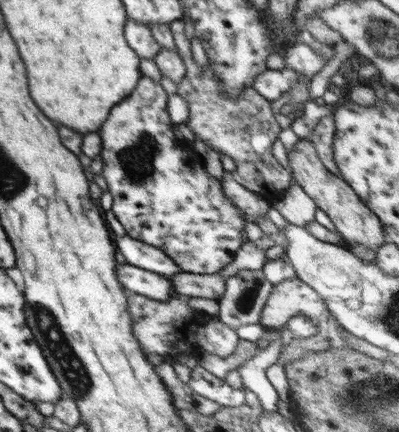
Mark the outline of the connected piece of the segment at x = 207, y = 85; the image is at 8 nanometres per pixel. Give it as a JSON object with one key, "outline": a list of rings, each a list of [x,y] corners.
{"outline":[[[183,20],[172,22],[171,28],[176,50],[187,68],[185,77],[177,83],[179,94],[189,106],[187,125],[192,132],[211,146],[216,152],[226,154],[234,160],[236,169],[231,174],[244,188],[257,193],[259,196],[278,196],[278,192],[284,192],[292,182],[292,175],[278,163],[271,153],[271,146],[281,131],[281,126],[275,119],[275,112],[271,108],[271,102],[266,100],[257,90],[245,88],[235,100],[224,98],[219,90],[217,76],[210,69],[210,62],[202,71],[192,59],[190,41],[184,33]]]}

